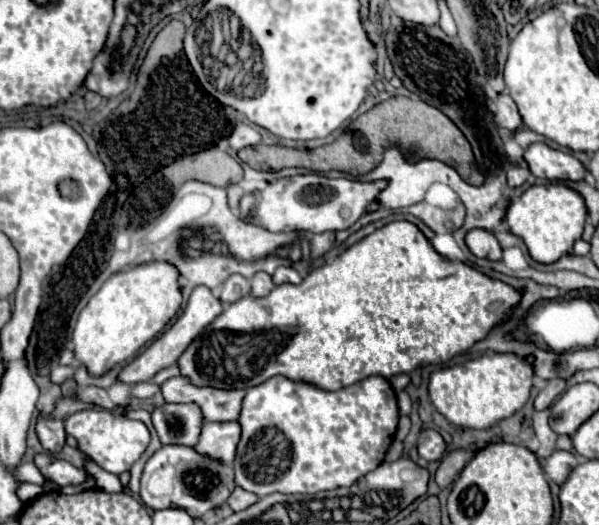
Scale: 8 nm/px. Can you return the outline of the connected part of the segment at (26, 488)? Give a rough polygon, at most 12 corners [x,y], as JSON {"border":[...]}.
{"border":[[22,483],[18,487],[18,497],[22,503],[30,503],[44,489],[40,485]]}

